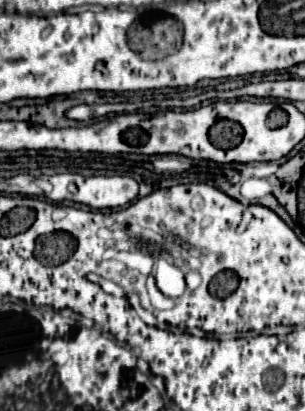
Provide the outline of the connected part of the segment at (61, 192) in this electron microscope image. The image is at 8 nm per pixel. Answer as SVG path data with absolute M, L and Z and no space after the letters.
M56 174L48 178L52 184L50 200L72 200L94 210L124 208L138 196L138 182L127 174L90 176Z

